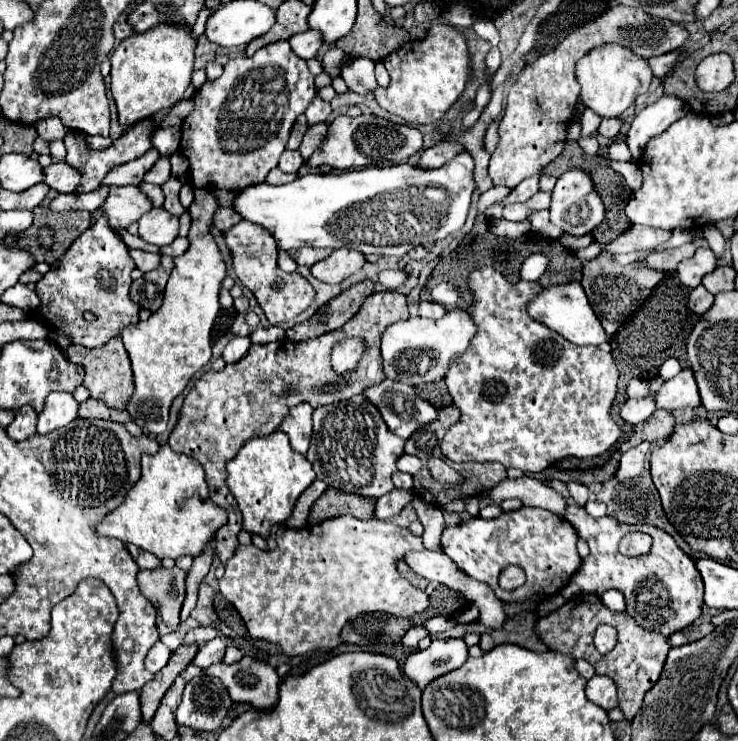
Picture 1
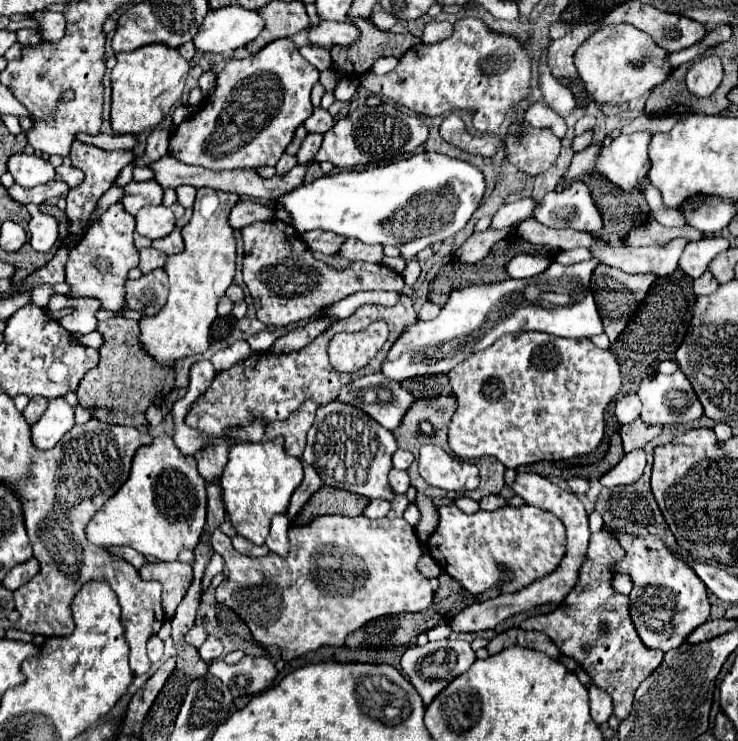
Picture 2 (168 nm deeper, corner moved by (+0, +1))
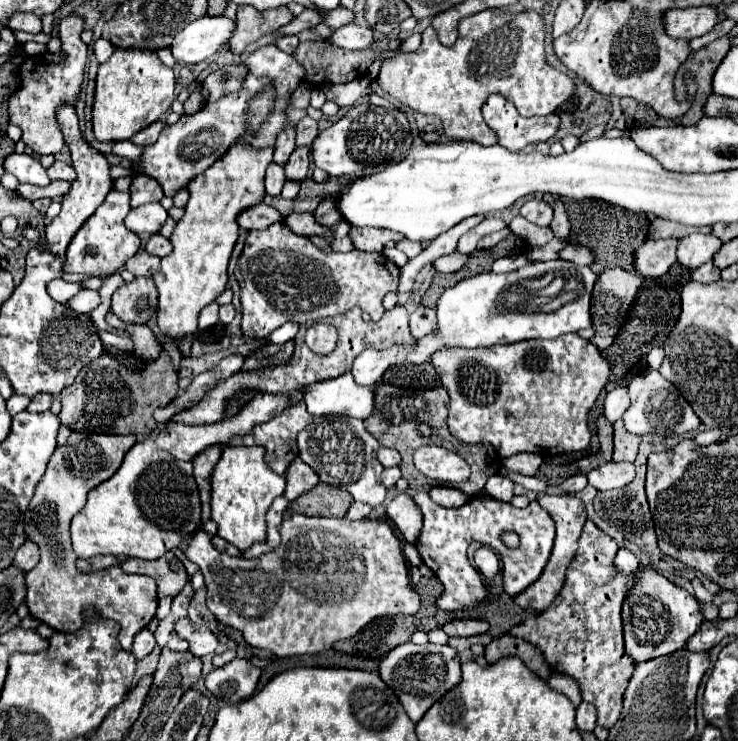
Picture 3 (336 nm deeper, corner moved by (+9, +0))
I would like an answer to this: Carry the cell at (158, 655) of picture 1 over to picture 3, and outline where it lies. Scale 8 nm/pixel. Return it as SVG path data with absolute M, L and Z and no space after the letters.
M147 627L141 629L141 631L137 633L135 641L133 641L133 655L135 655L137 659L143 659L145 655L151 653L153 647L155 647L155 637L153 637L153 633L151 633Z

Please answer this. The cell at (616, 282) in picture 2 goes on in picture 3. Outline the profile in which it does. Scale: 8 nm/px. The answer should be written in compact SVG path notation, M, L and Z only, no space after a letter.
M615 267L615 269L605 269L595 287L593 287L593 299L591 299L591 319L593 319L593 329L595 329L595 335L591 337L591 343L603 351L605 347L609 347L613 343L613 337L617 335L621 323L625 321L625 315L635 299L635 293L641 285L643 277L641 275L635 275L635 273L627 273L623 271L621 267Z

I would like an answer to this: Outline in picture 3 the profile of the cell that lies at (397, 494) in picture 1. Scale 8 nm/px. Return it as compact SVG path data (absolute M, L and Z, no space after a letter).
M355 501L355 503L351 503L351 507L349 507L349 511L347 511L347 519L351 519L351 521L355 521L355 519L365 519L369 513L371 513L371 507L369 507L369 505Z

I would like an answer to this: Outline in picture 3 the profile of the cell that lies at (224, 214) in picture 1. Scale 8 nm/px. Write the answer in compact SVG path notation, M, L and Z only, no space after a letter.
M261 203L261 205L255 205L255 207L245 209L245 211L237 217L237 223L239 223L241 229L251 231L251 229L267 229L269 225L273 225L273 223L277 223L277 221L283 221L283 219L285 219L285 217L283 217L277 209L273 209L271 205Z

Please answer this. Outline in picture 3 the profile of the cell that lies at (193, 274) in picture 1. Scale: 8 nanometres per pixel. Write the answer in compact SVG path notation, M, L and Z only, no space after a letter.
M265 85L265 89L261 93L257 93L255 97L251 97L247 101L249 111L247 111L247 129L245 135L235 141L233 147L229 147L229 151L225 153L225 157L221 157L221 161L215 161L215 165L211 165L205 173L201 173L199 177L195 177L193 181L189 181L187 189L191 193L189 203L185 207L185 215L181 217L181 221L175 225L173 235L171 235L171 245L173 251L171 255L161 259L161 269L153 275L153 281L157 285L159 291L159 313L157 313L157 325L161 329L163 335L179 339L187 333L197 333L197 317L199 311L213 303L227 285L227 263L231 257L231 251L235 247L235 241L239 237L239 225L237 225L237 215L253 205L263 203L265 199L265 169L267 165L273 161L273 145L267 149L255 149L253 145L253 137L257 135L257 131L261 129L261 125L267 121L269 113L273 113L275 109L275 87L273 85Z

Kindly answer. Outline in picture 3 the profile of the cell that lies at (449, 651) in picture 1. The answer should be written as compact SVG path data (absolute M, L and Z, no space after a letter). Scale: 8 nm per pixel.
M409 641L397 645L385 655L385 659L381 659L379 677L399 697L409 719L417 723L435 701L439 701L447 691L451 691L457 685L457 681L461 681L461 663L457 651L449 645L415 645Z

